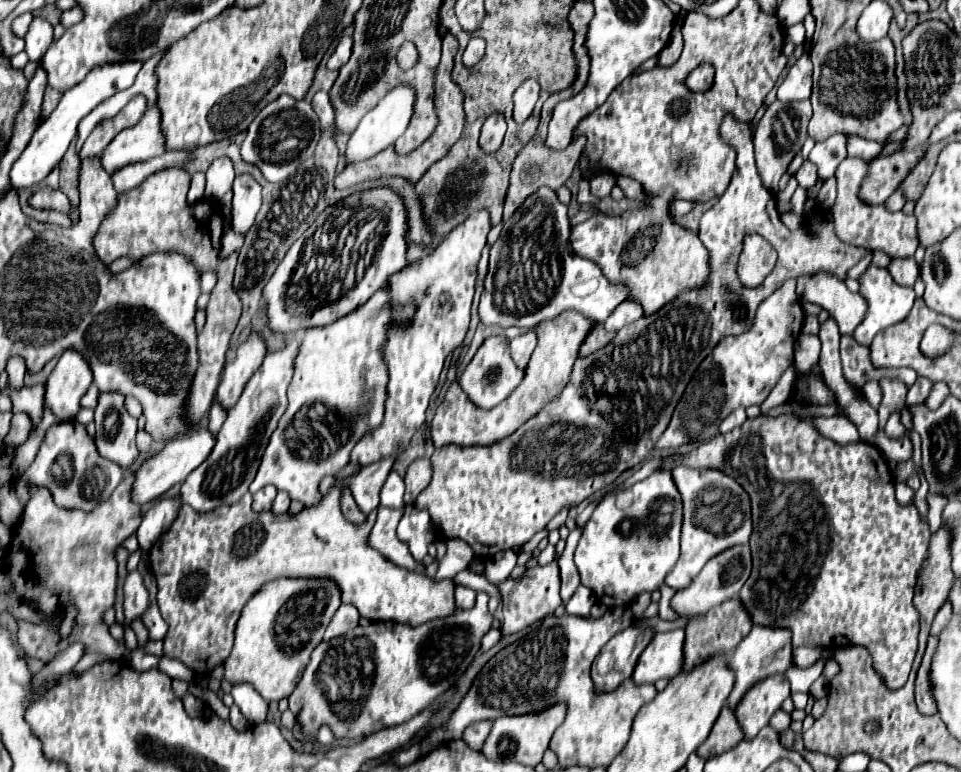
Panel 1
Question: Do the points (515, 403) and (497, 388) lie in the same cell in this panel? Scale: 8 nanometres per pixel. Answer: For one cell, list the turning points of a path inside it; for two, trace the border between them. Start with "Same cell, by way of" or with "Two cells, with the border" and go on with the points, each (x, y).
Two cells, with the border (457, 380), (462, 390), (476, 406), (483, 409), (492, 409), (500, 404), (502, 400), (505, 400), (520, 385), (524, 377), (524, 371)

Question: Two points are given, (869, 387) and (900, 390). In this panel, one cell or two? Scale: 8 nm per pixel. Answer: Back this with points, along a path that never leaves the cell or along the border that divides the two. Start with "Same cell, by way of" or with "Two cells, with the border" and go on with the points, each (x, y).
Two cells, with the border (877, 410), (880, 407), (883, 398), (882, 388), (880, 386), (879, 381)

